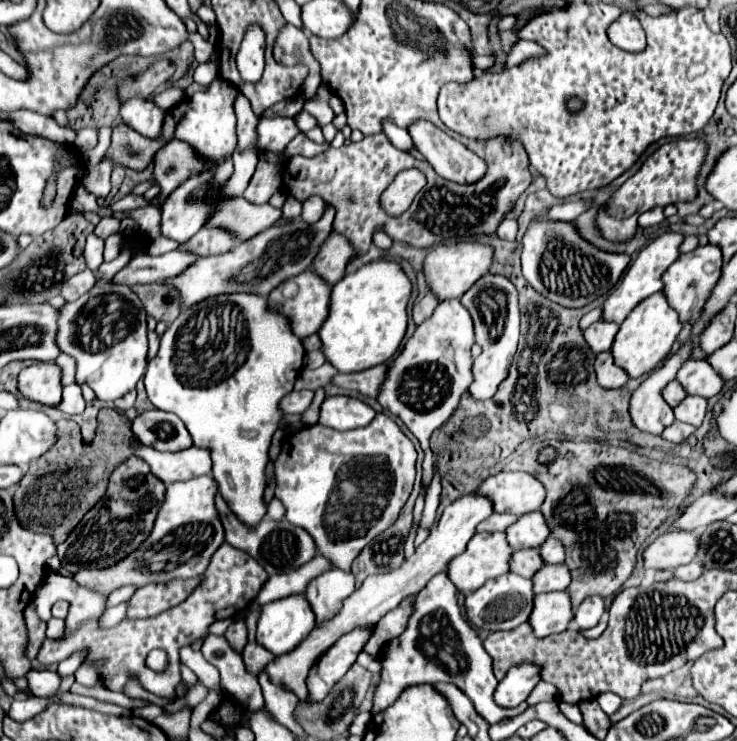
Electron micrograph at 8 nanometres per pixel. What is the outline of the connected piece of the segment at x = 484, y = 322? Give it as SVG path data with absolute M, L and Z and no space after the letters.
M486 273L460 297L460 301L470 311L476 331L476 343L482 345L482 355L476 357L472 365L474 383L470 387L470 393L476 399L490 399L496 393L498 385L506 379L512 357L518 347L520 317L522 317L518 307L518 291L506 275Z

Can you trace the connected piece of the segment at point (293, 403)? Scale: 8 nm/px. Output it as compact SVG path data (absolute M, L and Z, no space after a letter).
M290 391L280 401L282 413L304 413L310 407L310 401L314 397L314 391Z

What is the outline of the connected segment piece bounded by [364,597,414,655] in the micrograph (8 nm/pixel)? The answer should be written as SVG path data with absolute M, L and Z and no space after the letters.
M408 597L406 603L400 603L400 607L396 607L396 611L390 611L376 623L376 629L372 631L368 643L364 645L366 653L378 655L378 651L382 649L384 643L388 643L388 639L394 639L396 635L400 635L404 631L404 625L408 623L408 615L412 613L412 607L410 607L412 601L414 601L414 597Z

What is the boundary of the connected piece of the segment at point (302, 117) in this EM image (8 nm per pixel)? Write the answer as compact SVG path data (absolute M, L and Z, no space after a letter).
M300 111L300 113L296 115L296 123L298 123L298 127L300 127L302 133L306 133L306 131L310 131L310 129L314 129L314 127L320 127L318 121L316 121L308 111Z

